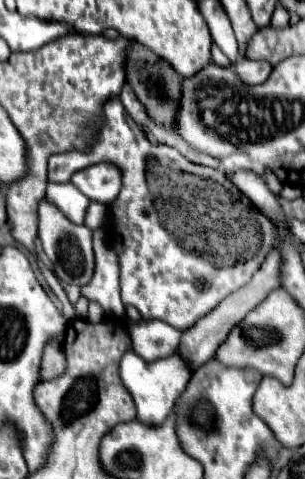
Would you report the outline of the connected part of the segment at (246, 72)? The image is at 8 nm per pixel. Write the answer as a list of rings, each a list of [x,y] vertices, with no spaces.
[[[241,59],[239,63],[233,65],[233,71],[237,71],[239,79],[247,85],[263,83],[269,77],[271,69],[273,67],[267,61],[251,61],[251,59]]]

